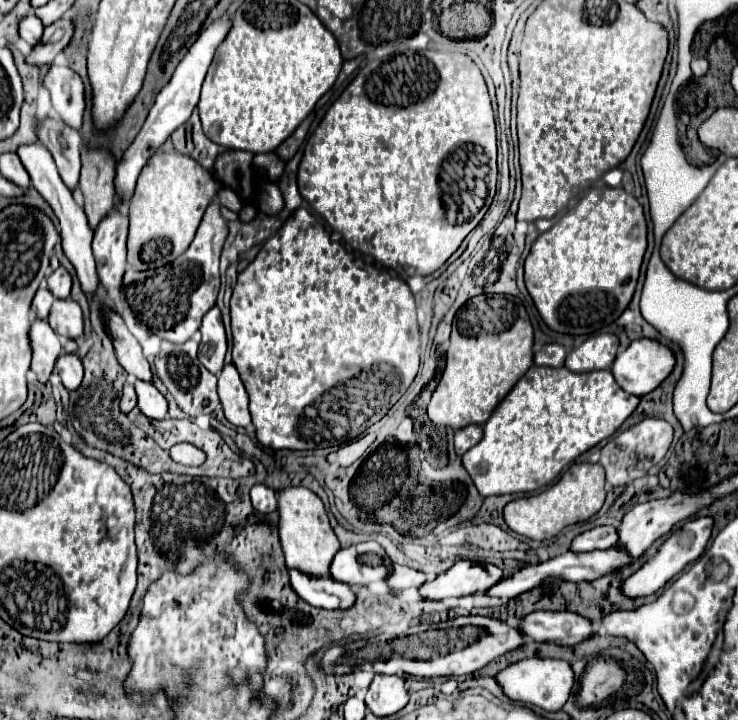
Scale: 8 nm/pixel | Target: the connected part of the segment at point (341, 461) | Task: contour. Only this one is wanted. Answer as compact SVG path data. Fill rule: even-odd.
M369 433L356 441L341 446L337 451L330 453L327 460L329 463L337 464L341 467L349 466L364 455L375 439L376 435Z

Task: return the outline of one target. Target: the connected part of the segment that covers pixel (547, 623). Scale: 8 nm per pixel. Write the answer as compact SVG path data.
M531 612L521 618L519 630L535 642L573 646L593 636L593 624L571 612Z

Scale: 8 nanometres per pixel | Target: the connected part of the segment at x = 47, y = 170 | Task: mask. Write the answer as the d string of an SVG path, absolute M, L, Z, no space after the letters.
M35 142L35 144L23 144L23 146L17 148L17 156L21 158L21 164L27 170L29 178L31 178L31 184L39 190L39 194L43 194L43 198L51 204L53 212L57 214L65 256L75 266L75 272L77 272L77 278L81 282L81 288L83 288L85 296L91 298L97 292L97 288L99 288L99 278L97 278L97 272L95 272L95 260L93 260L93 252L91 252L93 232L91 232L91 228L87 224L87 216L85 216L83 208L73 200L71 190L63 184L63 180L61 180L61 176L57 172L57 166L53 162L51 152L47 148L43 148L43 144L39 144L39 142Z

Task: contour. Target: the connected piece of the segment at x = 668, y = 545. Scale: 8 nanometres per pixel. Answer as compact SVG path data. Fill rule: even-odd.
M697 518L673 530L671 536L657 548L657 552L637 572L633 572L629 578L623 580L621 594L627 598L643 598L659 592L675 574L679 574L689 562L695 562L703 554L707 540L711 536L711 526L713 526L711 518Z

